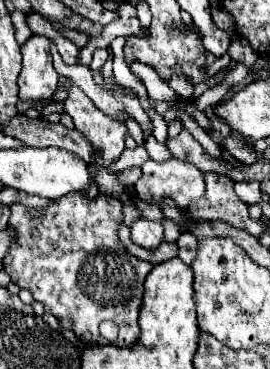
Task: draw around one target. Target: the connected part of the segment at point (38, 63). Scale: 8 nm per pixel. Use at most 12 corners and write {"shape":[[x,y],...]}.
{"shape":[[49,38],[23,46],[19,96],[49,102],[59,88]]}

